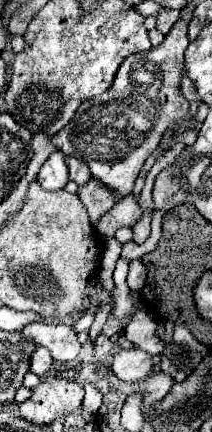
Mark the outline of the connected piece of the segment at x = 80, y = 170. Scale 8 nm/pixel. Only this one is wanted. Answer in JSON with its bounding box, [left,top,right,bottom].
[67,156,91,184]

